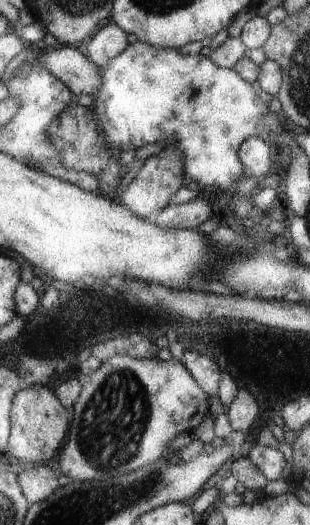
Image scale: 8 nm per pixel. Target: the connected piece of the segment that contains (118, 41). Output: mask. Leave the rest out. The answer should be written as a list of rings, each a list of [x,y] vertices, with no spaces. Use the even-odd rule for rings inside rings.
[[[111,20],[102,24],[92,36],[86,40],[86,56],[94,66],[102,68],[108,60],[118,56],[126,46],[126,35]]]

